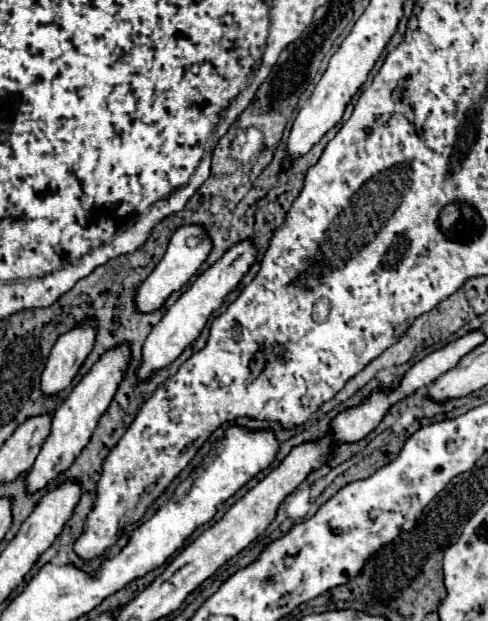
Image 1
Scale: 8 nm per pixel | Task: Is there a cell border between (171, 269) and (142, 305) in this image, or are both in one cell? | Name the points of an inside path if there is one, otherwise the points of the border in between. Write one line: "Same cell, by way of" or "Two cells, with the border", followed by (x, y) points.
Same cell, by way of (157, 288)

